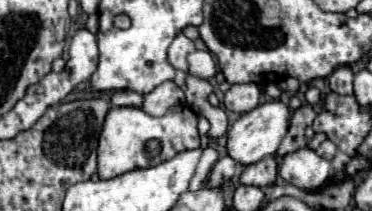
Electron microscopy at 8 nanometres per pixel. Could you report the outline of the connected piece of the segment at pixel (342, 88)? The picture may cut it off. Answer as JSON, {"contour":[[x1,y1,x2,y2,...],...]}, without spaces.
{"contour":[[342,66,342,68,336,68,332,74,330,74,330,90,340,94,340,96,346,96,346,94,352,94,352,70,348,66]]}

